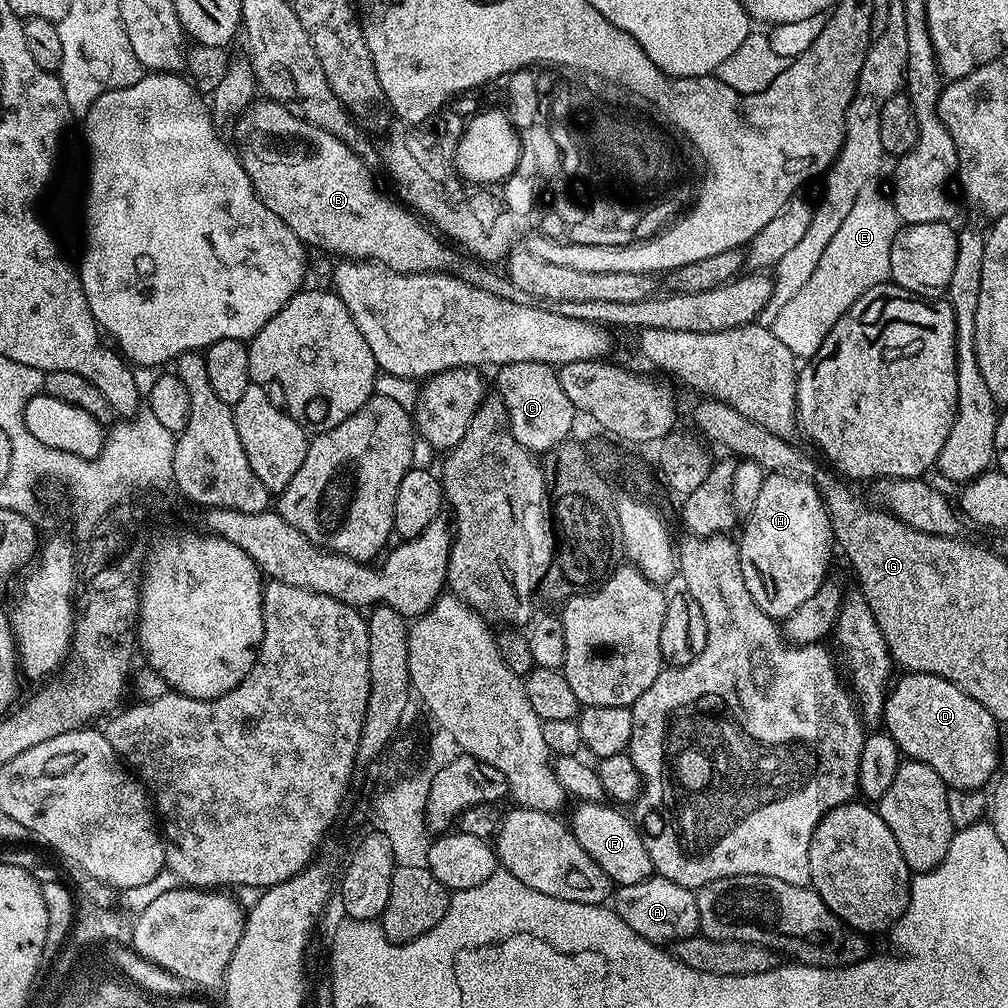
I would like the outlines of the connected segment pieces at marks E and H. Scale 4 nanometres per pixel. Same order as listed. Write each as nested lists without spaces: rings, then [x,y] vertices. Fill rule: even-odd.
[[[875,183],[862,186],[854,206],[838,234],[830,238],[830,246],[822,250],[818,266],[802,290],[782,306],[776,316],[771,317],[770,329],[775,338],[783,343],[801,361],[807,362],[816,355],[832,327],[854,306],[854,302],[875,284],[883,284],[890,276],[890,246],[894,242],[902,221],[896,215],[896,208],[887,195],[876,189]]]
[[[768,474],[762,482],[758,499],[754,501],[754,510],[746,513],[745,520],[748,521],[744,524],[744,533],[738,539],[738,547],[740,573],[746,580],[746,590],[750,590],[750,598],[754,598],[754,602],[771,620],[782,622],[794,614],[794,610],[798,610],[806,598],[811,598],[829,575],[828,559],[834,553],[834,541],[828,511],[824,509],[824,503],[820,501],[820,495],[811,481],[799,480],[796,476]],[[752,568],[760,580],[754,580]]]

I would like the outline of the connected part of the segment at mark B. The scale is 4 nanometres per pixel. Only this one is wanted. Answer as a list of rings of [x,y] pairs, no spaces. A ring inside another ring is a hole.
[[[267,98],[249,104],[234,128],[240,165],[251,178],[258,198],[309,249],[321,248],[333,252],[336,258],[375,260],[396,272],[447,273],[454,269],[460,279],[478,290],[486,290],[486,294],[494,294],[494,298],[521,299],[522,294],[503,271],[494,272],[490,269],[493,267],[482,262],[452,268],[456,256],[444,249],[441,237],[424,228],[424,222],[403,203],[387,200],[372,185],[364,169],[365,161],[358,159],[334,134],[308,124],[284,105]]]

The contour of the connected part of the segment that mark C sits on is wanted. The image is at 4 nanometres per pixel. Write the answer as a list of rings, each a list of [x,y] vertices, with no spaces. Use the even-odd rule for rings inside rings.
[[[501,364],[495,369],[495,391],[502,398],[508,411],[508,426],[512,429],[514,438],[523,448],[533,454],[551,453],[561,443],[573,435],[572,423],[578,419],[575,406],[566,398],[566,390],[562,390],[557,369],[551,364]]]

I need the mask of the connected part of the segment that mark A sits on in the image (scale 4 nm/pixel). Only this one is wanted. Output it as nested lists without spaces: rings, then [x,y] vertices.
[[[655,874],[637,884],[622,884],[614,892],[614,910],[642,938],[653,944],[671,946],[677,940],[690,938],[700,932],[698,918],[698,902],[696,892],[690,888],[678,886],[678,882],[670,882]]]

